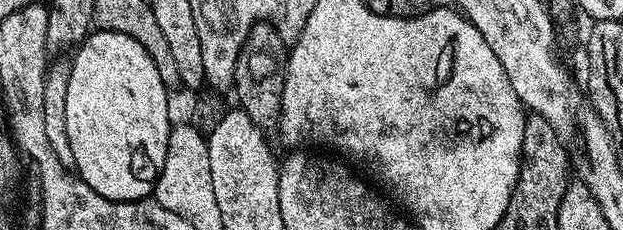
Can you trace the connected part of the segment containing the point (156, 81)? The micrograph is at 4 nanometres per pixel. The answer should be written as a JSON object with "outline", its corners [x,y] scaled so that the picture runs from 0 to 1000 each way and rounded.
{"outline":[[[151,135],[124,200],[124,213],[125,235],[111,270],[112,339],[109,343],[108,448],[104,452],[111,635],[116,639],[116,665],[120,674],[117,730],[122,739],[124,765],[130,770],[135,796],[141,796],[141,813],[148,813],[148,830],[154,830],[154,848],[167,848],[167,865],[226,874],[239,861],[247,835],[247,796],[254,783],[257,743],[263,726],[263,674],[270,674],[270,604],[276,557],[276,522],[273,526],[274,409],[263,378],[263,361],[257,361],[257,326],[250,313],[250,274],[244,274],[244,257],[238,257],[238,222],[231,222],[231,204],[225,204],[225,187],[218,187],[218,170],[212,170],[205,152]]]}

